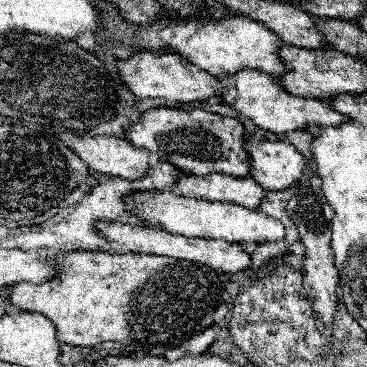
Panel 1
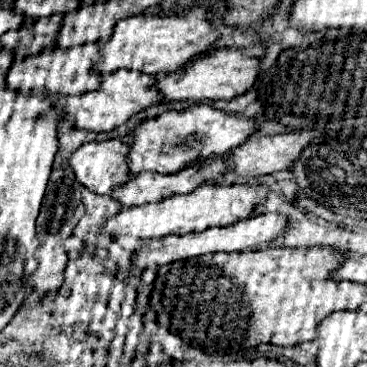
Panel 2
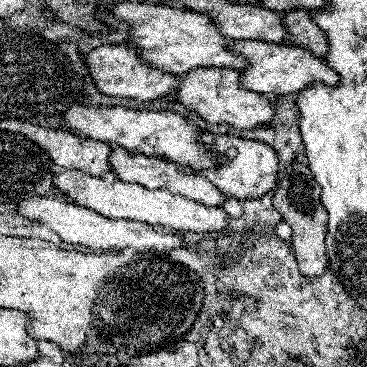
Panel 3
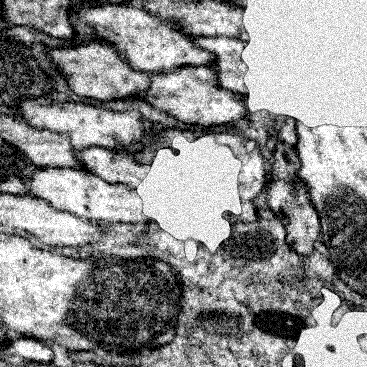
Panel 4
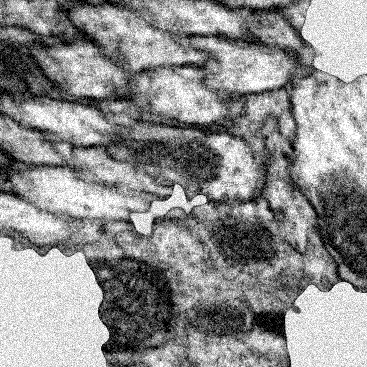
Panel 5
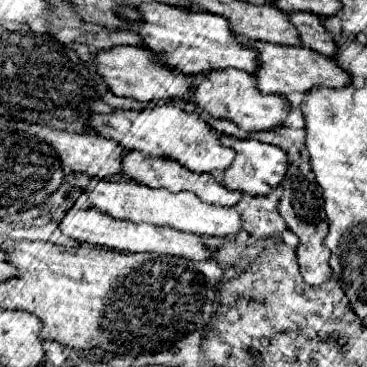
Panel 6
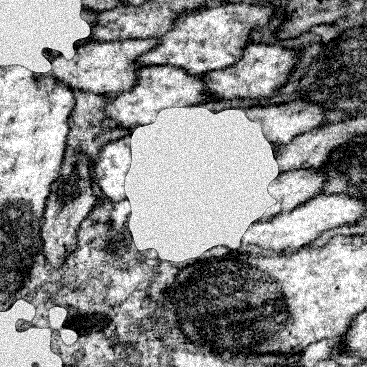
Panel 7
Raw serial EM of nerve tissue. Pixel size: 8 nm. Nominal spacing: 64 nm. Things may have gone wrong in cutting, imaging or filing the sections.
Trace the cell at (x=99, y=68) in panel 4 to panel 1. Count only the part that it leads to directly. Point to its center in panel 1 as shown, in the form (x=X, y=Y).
(x=150, y=74)

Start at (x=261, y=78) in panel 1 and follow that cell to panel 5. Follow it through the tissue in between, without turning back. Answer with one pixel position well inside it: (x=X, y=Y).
(x=176, y=93)

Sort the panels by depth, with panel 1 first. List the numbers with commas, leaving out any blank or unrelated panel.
1, 2, 6, 3, 7, 4, 5

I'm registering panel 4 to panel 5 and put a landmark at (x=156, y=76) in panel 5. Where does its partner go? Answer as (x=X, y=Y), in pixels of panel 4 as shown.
(x=156, y=76)

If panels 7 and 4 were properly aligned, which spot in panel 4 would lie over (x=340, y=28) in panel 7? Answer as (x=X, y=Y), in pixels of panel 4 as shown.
(x=26, y=28)

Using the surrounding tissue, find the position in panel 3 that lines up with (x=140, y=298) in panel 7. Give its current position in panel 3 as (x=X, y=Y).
(x=226, y=298)

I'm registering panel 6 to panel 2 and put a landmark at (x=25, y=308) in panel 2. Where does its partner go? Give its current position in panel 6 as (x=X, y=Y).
(x=341, y=308)

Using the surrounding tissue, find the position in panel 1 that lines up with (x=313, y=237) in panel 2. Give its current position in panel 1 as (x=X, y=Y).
(x=53, y=237)

